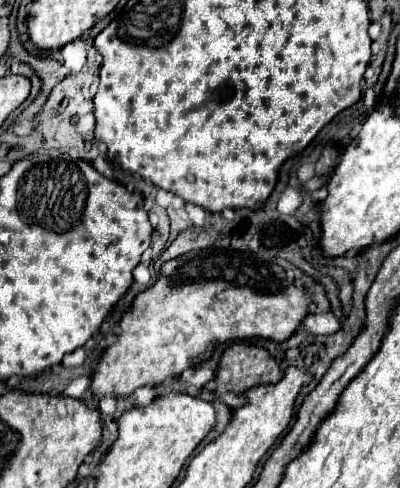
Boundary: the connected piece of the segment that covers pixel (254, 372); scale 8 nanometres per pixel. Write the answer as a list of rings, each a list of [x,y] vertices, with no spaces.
[[[236,343],[236,345],[228,347],[220,357],[216,377],[214,377],[214,383],[216,383],[214,395],[218,397],[218,401],[222,401],[230,409],[240,409],[246,403],[244,393],[248,389],[252,389],[256,385],[276,383],[276,381],[280,381],[280,375],[282,375],[282,367],[278,365],[278,361],[274,363],[274,357],[264,347]]]

